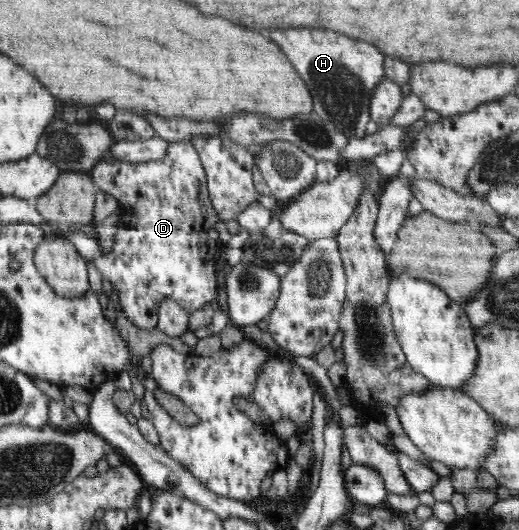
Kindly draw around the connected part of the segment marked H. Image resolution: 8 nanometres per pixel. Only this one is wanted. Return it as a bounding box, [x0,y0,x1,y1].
[270,28,386,139]

